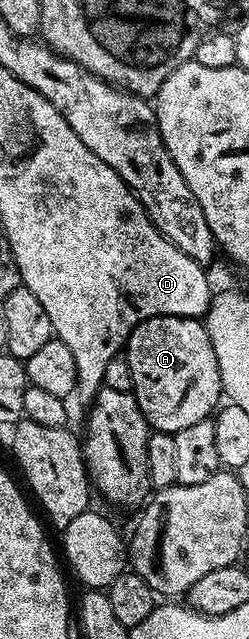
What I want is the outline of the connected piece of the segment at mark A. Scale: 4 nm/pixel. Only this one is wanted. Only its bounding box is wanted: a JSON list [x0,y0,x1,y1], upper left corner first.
[127,314,223,434]

